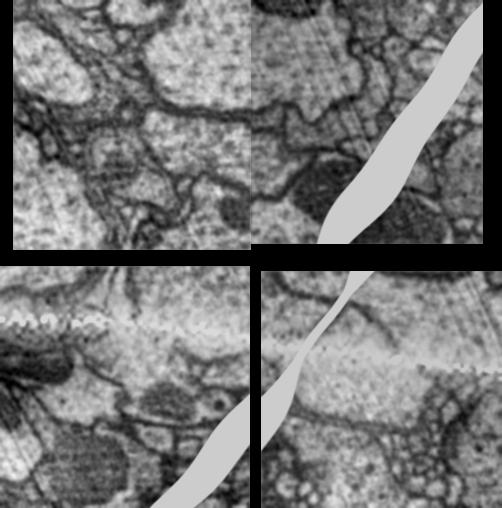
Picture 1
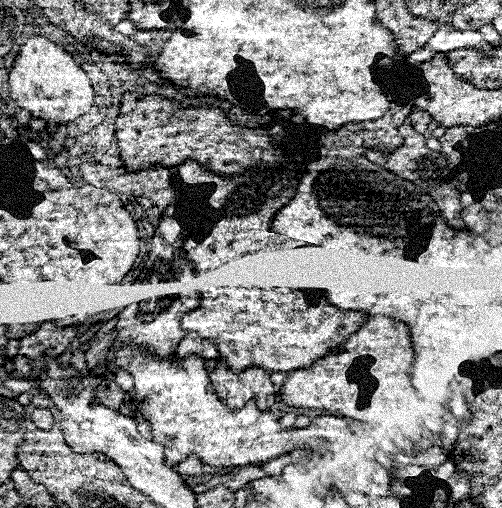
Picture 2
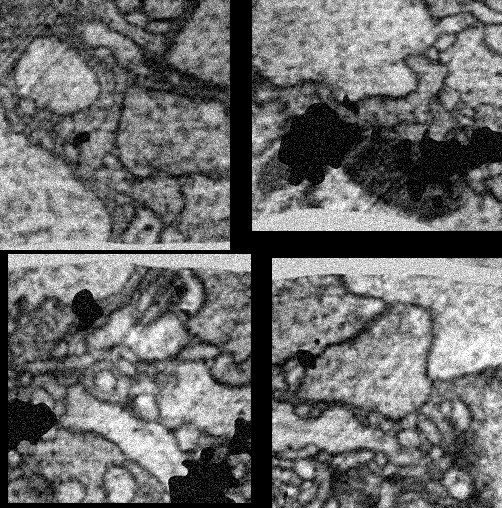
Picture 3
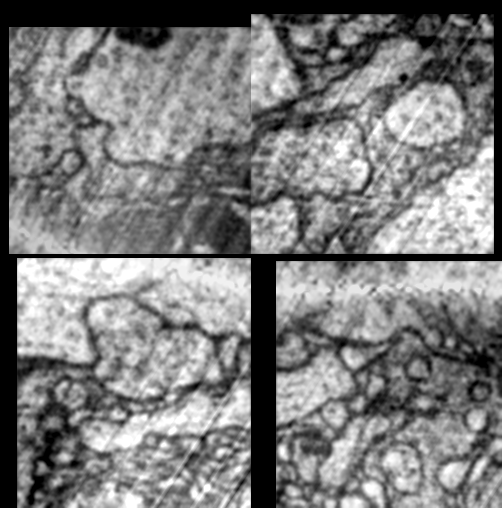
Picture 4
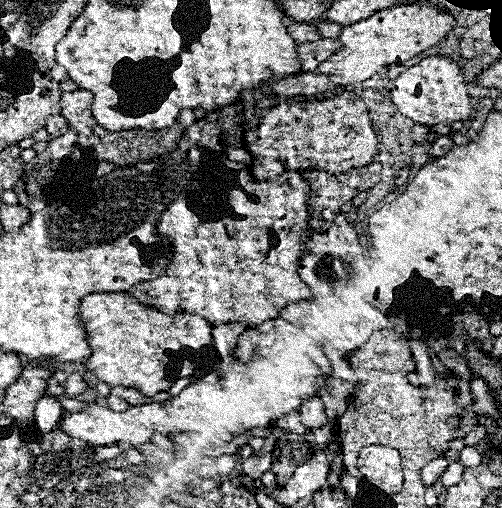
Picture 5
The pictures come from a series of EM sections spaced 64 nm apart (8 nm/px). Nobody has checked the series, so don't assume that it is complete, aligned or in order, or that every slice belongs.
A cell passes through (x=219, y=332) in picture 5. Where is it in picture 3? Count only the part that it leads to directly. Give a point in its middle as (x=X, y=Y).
(x=295, y=369)

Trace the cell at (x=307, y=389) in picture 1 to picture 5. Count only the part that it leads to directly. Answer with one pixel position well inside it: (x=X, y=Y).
(x=135, y=346)

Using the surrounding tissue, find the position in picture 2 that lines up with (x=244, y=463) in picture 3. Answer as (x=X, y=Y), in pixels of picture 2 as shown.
(x=246, y=483)

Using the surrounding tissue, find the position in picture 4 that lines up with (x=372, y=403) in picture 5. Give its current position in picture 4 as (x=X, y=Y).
(x=393, y=399)

